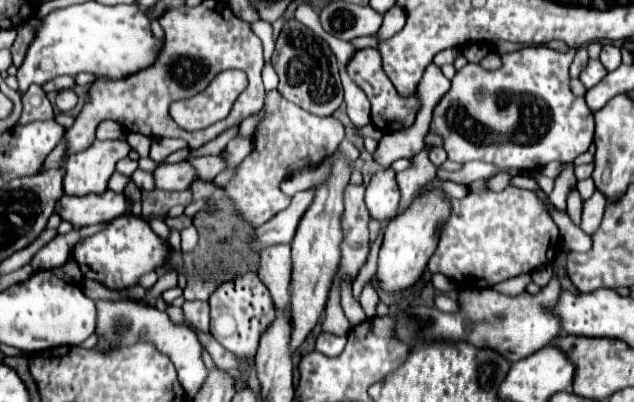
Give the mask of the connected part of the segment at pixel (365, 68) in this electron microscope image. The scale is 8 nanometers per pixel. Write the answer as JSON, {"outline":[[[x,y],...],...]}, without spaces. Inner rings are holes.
{"outline":[[[367,47],[367,49],[355,51],[351,61],[347,63],[347,71],[349,71],[349,77],[365,91],[367,99],[371,101],[371,123],[375,127],[379,127],[379,129],[403,129],[403,127],[413,125],[415,115],[421,109],[421,101],[417,99],[417,93],[413,93],[409,97],[403,97],[397,93],[397,89],[393,87],[393,83],[389,81],[389,77],[383,71],[379,49]]]}

